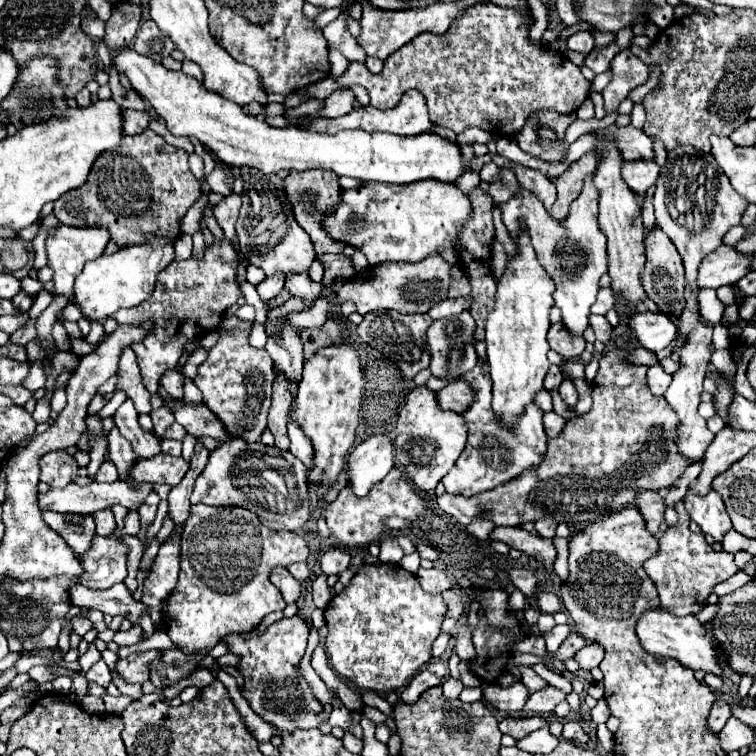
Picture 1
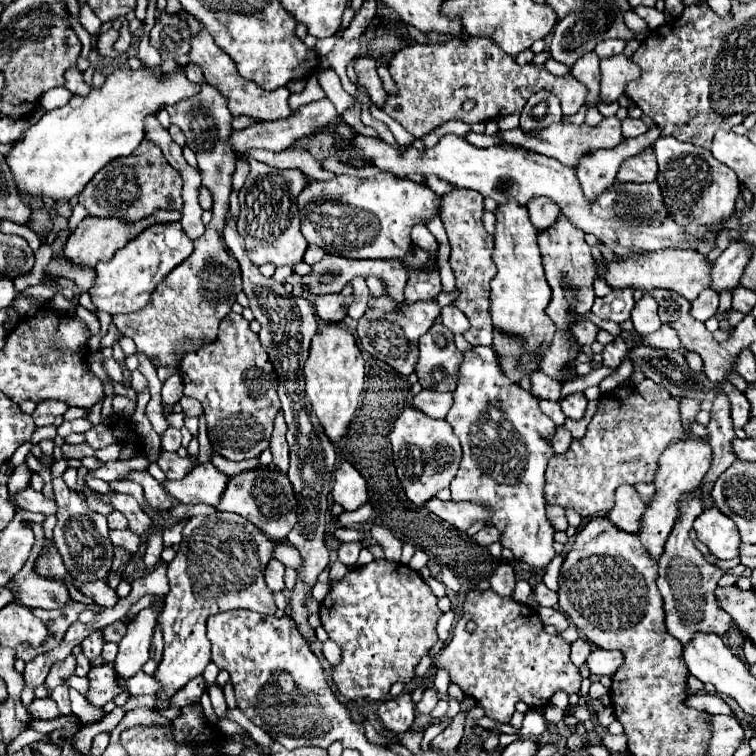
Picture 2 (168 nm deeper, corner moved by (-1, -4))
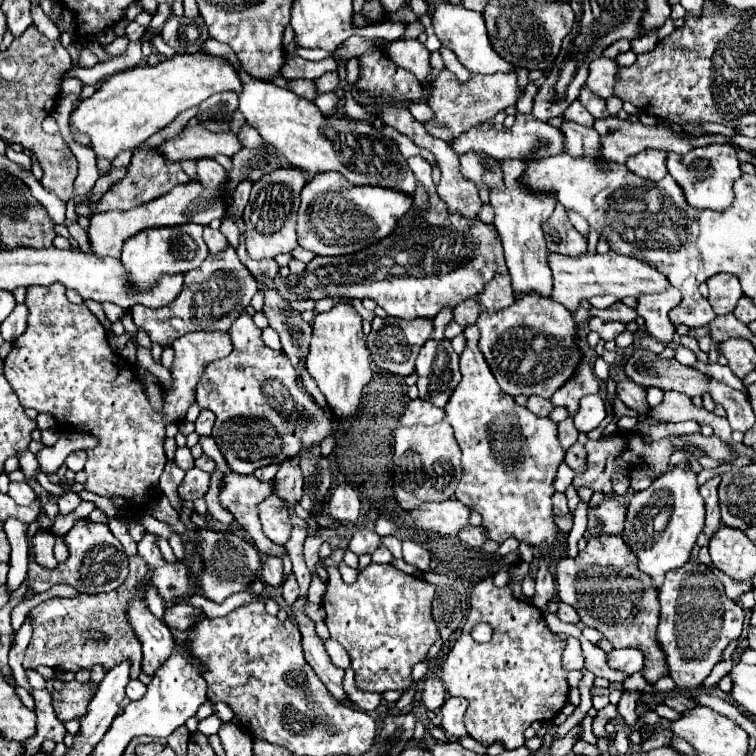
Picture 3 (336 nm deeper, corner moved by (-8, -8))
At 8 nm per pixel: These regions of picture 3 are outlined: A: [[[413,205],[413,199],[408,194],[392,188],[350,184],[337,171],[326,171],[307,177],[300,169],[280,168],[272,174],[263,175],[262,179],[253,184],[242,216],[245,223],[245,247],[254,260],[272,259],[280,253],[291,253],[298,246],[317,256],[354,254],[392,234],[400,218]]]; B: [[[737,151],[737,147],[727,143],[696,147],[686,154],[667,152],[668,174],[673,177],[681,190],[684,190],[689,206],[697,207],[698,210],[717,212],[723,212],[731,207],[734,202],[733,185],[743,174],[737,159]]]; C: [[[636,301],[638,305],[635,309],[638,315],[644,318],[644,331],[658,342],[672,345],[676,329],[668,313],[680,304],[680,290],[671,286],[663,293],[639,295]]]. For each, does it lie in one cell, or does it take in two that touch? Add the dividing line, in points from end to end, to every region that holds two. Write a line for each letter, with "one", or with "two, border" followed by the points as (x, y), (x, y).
A: two, border (308, 177), (299, 192), (296, 211), (295, 232), (299, 245)
B: one
C: one

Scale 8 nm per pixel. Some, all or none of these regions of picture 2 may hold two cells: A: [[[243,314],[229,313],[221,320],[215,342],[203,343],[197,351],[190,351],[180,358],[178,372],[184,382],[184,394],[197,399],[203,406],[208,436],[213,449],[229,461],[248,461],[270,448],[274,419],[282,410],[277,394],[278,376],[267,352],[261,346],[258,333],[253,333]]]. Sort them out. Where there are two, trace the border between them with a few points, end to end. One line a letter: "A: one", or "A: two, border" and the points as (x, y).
A: one

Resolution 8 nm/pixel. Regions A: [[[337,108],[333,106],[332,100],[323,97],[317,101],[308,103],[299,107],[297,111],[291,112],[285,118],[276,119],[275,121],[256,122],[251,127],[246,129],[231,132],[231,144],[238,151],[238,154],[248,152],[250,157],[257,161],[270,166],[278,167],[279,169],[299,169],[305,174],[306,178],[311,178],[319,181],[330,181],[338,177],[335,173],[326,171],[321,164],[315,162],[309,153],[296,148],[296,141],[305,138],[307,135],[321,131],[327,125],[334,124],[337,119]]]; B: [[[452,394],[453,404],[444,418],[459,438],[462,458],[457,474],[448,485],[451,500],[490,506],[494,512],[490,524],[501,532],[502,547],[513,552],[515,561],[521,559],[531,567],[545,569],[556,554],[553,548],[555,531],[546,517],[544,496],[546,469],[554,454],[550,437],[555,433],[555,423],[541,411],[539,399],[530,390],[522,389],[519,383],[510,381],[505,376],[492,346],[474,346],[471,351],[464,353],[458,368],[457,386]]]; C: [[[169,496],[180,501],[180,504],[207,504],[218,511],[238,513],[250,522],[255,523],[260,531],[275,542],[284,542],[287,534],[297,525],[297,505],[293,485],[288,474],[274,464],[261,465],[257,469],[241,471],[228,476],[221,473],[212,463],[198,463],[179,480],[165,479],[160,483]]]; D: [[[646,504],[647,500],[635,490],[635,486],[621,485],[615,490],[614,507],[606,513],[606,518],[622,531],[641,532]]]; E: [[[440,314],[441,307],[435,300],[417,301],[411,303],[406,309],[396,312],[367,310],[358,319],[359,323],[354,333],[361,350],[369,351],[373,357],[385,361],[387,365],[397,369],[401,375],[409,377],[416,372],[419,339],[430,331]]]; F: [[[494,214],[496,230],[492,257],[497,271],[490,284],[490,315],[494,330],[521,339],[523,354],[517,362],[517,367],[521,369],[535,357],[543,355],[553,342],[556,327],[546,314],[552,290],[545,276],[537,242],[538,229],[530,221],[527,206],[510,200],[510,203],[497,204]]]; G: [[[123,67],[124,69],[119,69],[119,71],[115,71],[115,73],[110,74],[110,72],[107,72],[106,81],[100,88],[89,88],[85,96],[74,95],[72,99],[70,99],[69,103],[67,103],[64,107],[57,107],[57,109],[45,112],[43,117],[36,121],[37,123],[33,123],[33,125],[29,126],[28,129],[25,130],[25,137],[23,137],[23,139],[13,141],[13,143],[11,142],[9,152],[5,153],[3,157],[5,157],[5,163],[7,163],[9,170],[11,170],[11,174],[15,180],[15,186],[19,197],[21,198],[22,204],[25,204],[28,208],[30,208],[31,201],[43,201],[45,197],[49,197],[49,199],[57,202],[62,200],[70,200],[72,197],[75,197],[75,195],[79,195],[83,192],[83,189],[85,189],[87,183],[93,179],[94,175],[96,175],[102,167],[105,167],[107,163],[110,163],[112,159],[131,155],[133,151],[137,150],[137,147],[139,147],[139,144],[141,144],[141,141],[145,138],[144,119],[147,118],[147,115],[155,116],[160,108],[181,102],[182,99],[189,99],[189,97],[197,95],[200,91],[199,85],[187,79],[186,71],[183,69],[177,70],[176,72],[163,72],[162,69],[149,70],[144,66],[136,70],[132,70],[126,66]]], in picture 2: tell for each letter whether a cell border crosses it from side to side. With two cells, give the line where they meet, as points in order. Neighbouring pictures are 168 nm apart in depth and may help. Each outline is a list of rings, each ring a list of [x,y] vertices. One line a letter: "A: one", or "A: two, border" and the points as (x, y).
A: two, border (294, 147), (277, 151), (254, 147), (249, 151)
B: one
C: two, border (229, 476), (222, 492), (216, 507)
D: one
E: one
F: one
G: one

